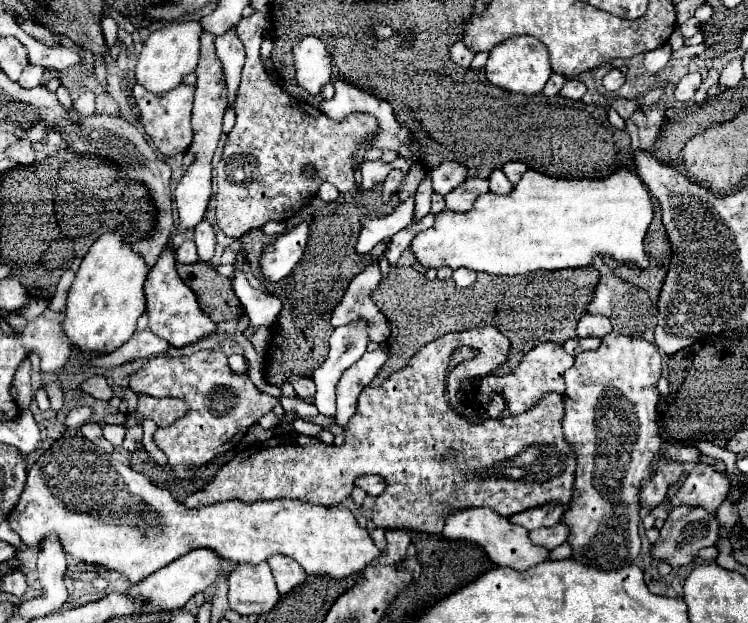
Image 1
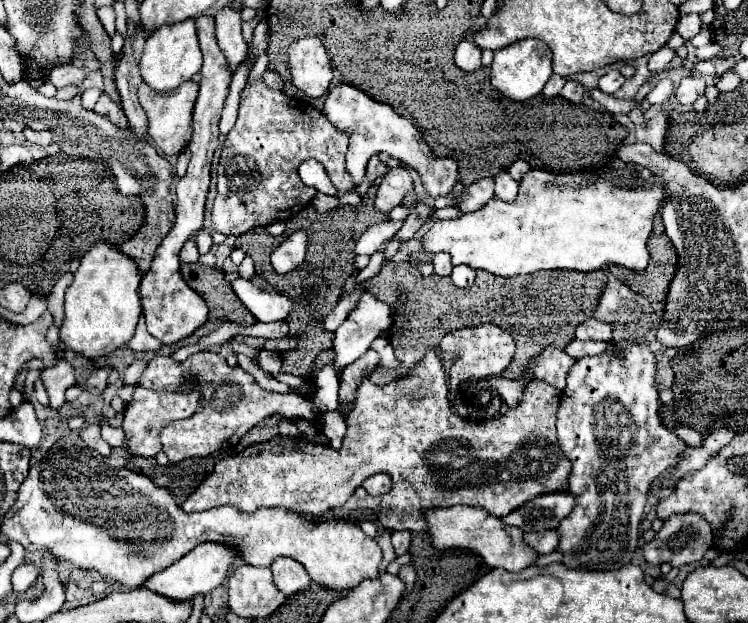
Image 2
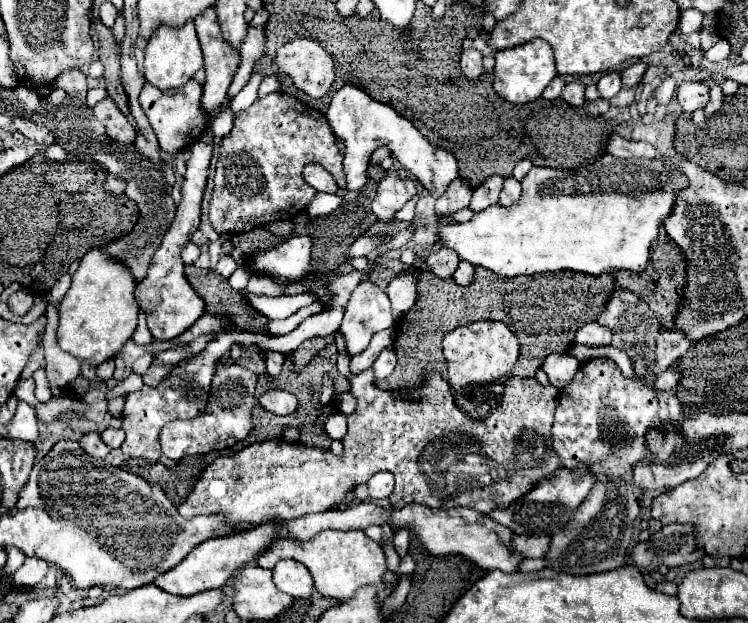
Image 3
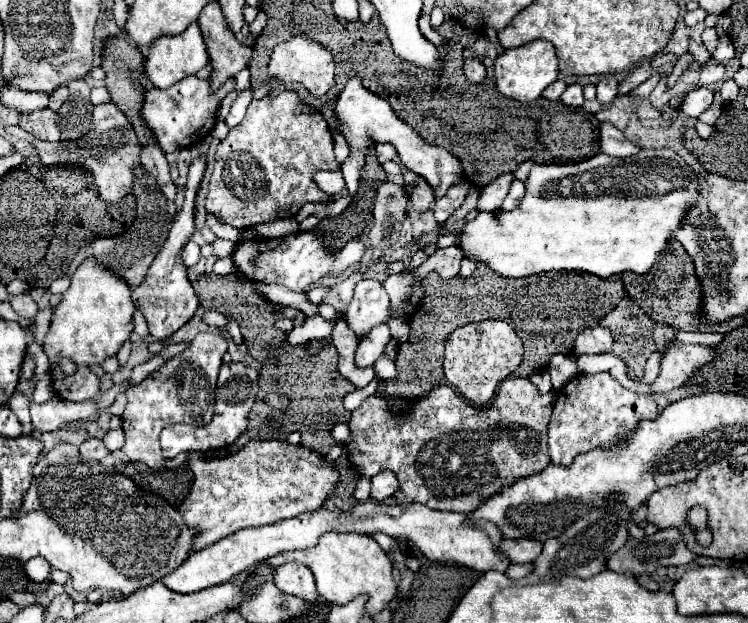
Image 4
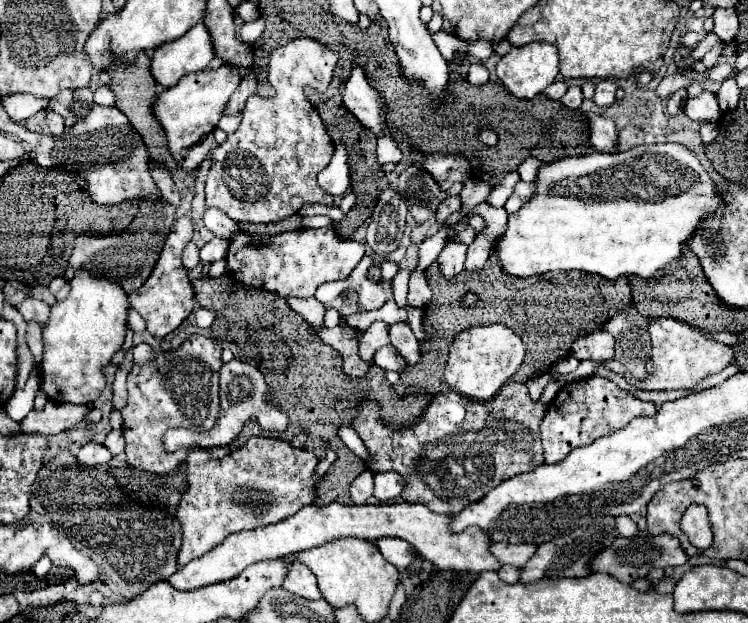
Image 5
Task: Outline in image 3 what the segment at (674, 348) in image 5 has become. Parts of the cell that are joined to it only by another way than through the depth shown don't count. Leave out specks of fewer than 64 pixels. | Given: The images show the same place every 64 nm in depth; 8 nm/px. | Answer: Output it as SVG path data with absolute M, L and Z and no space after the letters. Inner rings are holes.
M676 360L656 382L654 388L656 390L672 390L680 384L680 360Z

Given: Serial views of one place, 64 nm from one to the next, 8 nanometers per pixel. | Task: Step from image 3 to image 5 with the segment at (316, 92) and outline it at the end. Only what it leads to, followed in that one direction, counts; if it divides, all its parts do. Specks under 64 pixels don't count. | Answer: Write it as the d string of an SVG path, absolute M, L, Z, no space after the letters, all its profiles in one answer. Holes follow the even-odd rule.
M298 38L276 48L268 64L268 80L276 91L272 98L252 94L246 100L242 122L236 132L228 134L226 142L212 150L212 168L206 180L206 204L224 210L234 222L278 222L296 214L306 204L334 206L332 198L316 184L316 174L328 166L332 158L330 136L310 100L304 94L304 87L310 86L316 92L324 92L332 80L338 56L334 50L311 38Z

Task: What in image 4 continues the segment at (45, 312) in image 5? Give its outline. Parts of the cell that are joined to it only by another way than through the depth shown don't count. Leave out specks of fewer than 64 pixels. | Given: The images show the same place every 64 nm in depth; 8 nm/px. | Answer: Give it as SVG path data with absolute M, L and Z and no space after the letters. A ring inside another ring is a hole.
M28 292L18 294L12 298L12 308L22 316L22 318L36 318L38 316L38 304L32 300L32 296Z

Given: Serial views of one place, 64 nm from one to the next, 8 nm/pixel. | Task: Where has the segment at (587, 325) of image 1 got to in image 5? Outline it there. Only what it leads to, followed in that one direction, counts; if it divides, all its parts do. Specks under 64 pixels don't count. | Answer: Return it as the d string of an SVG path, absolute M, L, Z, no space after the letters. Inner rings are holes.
M592 332L576 338L572 344L572 354L578 360L606 362L614 358L614 338L608 332Z

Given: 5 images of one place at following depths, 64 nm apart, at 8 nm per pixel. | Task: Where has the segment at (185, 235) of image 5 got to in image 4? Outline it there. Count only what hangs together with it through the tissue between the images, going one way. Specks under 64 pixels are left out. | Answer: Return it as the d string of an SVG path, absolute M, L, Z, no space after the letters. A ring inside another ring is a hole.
M200 158L200 160L192 162L190 172L188 172L188 182L186 182L186 200L184 200L184 206L176 214L172 230L168 234L168 240L164 242L162 250L154 258L154 262L152 262L152 266L148 270L148 276L144 278L144 282L138 288L132 290L132 302L134 302L134 306L144 314L144 318L148 322L148 328L150 328L150 334L154 338L158 338L158 340L168 338L180 326L184 326L194 316L194 312L198 308L198 298L196 298L196 294L192 290L192 284L190 284L188 276L186 276L186 266L182 262L180 252L182 252L182 248L186 246L186 242L194 234L194 198L196 198L198 184L202 180L204 168L206 168L206 158Z

